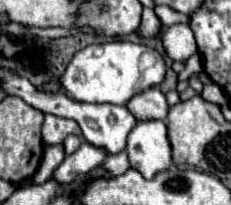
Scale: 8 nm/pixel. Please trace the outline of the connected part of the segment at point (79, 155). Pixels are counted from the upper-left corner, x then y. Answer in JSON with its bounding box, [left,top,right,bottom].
[52,141,108,185]

